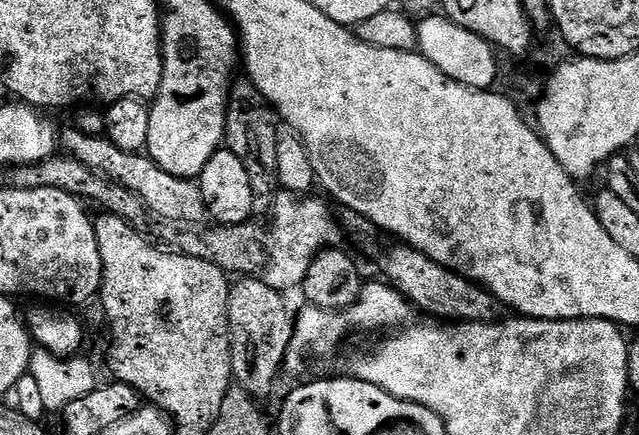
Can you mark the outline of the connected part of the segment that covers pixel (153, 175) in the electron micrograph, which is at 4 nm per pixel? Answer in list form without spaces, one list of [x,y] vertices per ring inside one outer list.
[[[69,128],[65,134],[63,131],[62,146],[68,149],[65,151],[71,157],[77,158],[96,173],[103,174],[108,181],[117,182],[119,186],[134,192],[144,202],[149,215],[157,214],[168,222],[200,222],[209,217],[199,185],[191,178],[179,178],[170,176],[170,172],[162,172],[162,168],[158,168],[147,153],[131,154],[118,148],[118,144],[106,136],[83,134],[75,128]]]

